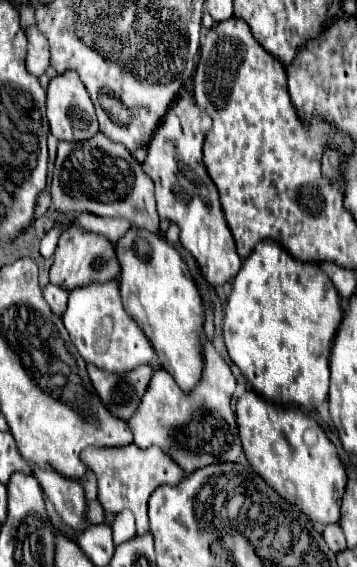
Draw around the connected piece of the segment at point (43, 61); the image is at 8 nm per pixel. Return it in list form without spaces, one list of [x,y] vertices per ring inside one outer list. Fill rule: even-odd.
[[[28,27],[26,29],[26,37],[28,37],[28,57],[26,57],[26,67],[32,75],[40,77],[46,67],[50,65],[50,47],[48,47],[48,39],[40,33],[40,29]]]

